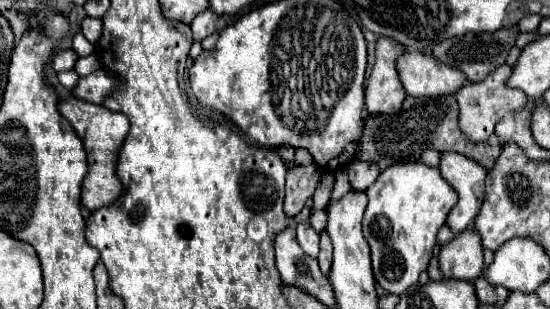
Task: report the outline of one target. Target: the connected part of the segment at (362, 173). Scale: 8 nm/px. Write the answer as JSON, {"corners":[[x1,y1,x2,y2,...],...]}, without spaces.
{"corners":[[354,161,350,165,350,183,352,189,356,191,364,191,378,175,380,175,380,167,372,167,372,163]]}

